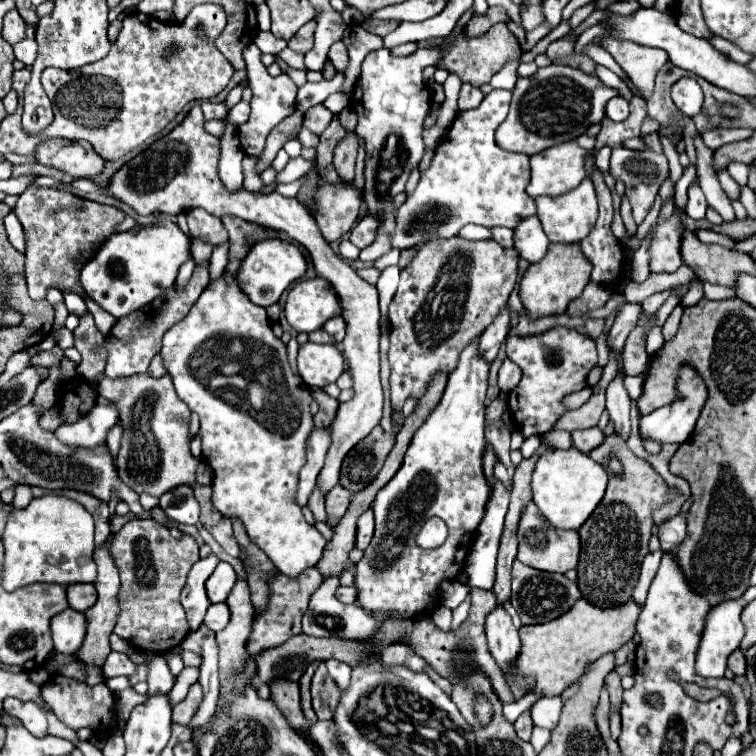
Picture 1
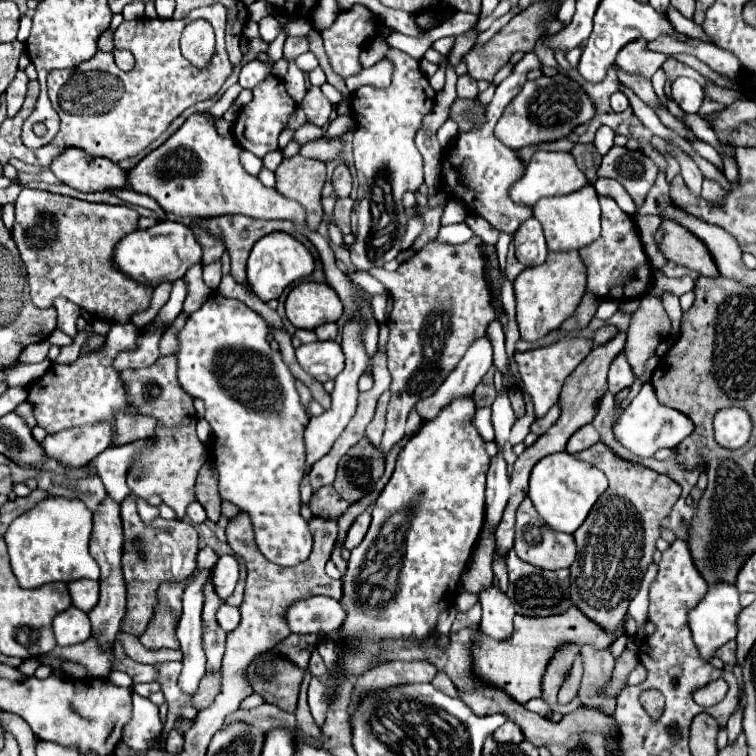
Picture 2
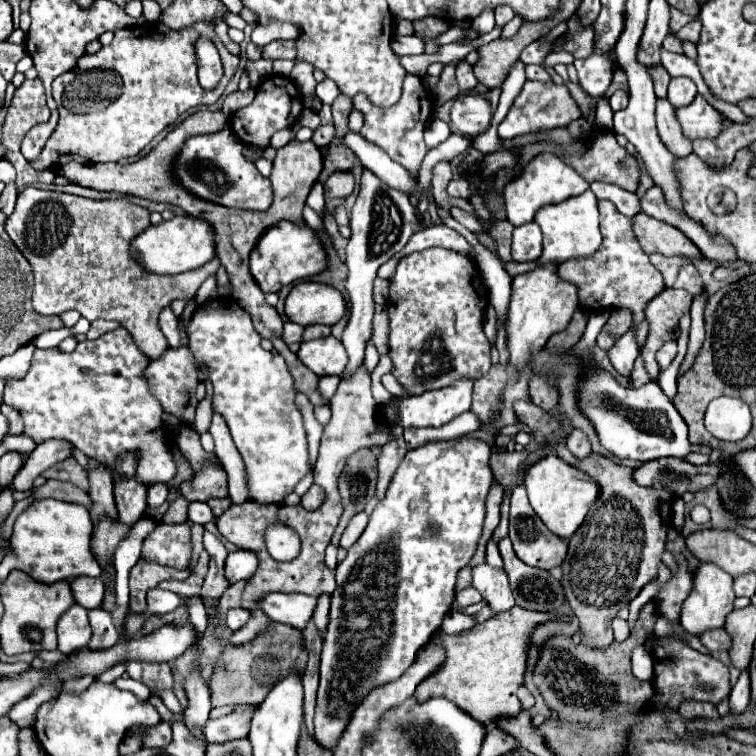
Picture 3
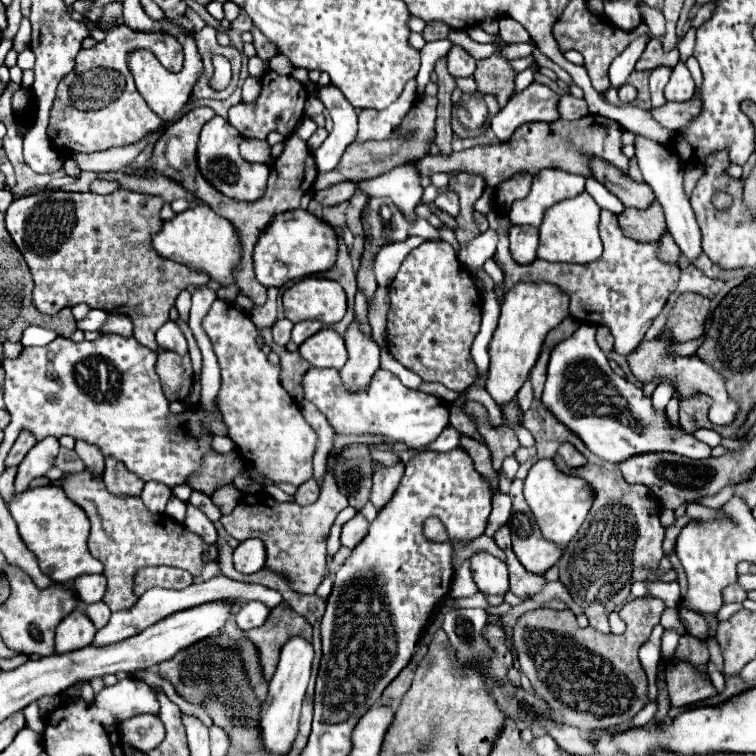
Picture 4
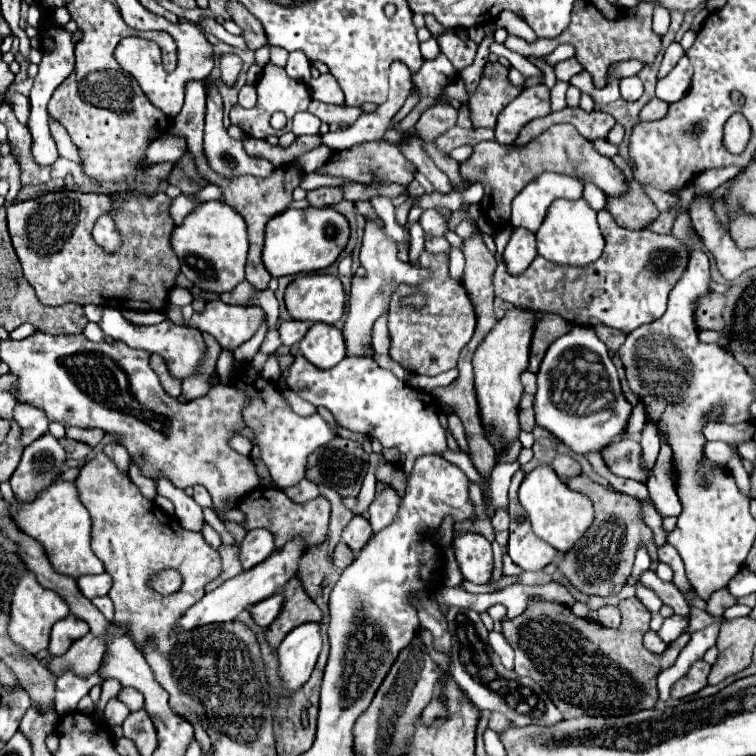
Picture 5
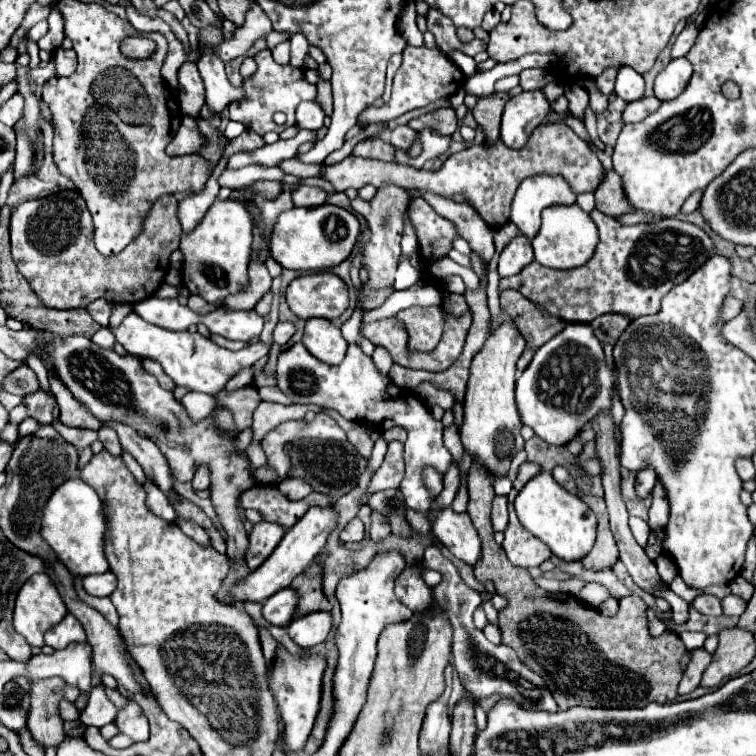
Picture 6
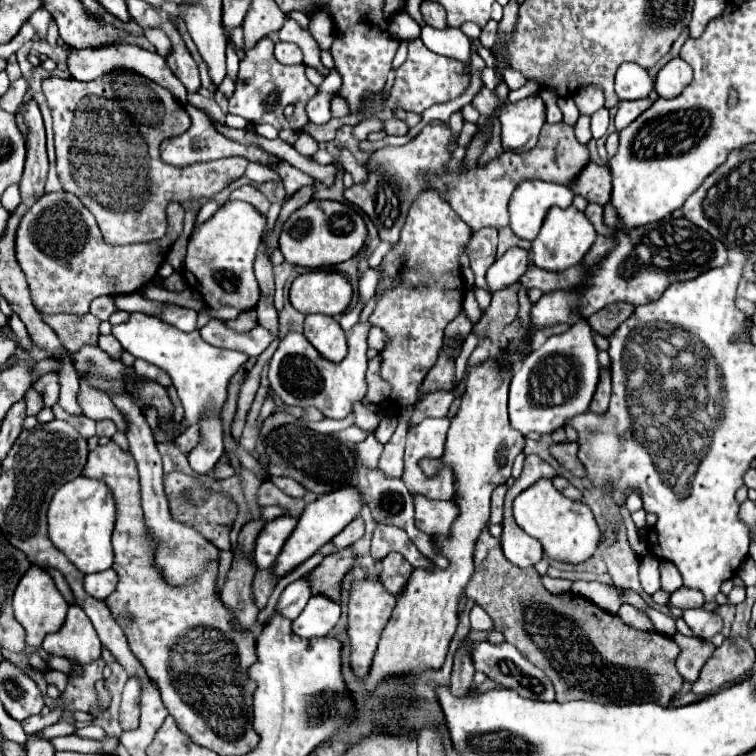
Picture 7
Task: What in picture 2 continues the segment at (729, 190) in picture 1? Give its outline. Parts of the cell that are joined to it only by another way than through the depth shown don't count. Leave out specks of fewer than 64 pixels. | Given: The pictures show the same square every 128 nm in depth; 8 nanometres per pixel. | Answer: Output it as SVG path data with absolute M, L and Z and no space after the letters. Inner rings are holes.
M688 138L688 142L692 144L692 148L700 154L700 156L704 156L708 162L712 162L718 170L724 170L724 164L722 164L722 158L720 158L720 154L710 146L710 144L706 144L706 142L702 142L702 140L698 140L698 138Z

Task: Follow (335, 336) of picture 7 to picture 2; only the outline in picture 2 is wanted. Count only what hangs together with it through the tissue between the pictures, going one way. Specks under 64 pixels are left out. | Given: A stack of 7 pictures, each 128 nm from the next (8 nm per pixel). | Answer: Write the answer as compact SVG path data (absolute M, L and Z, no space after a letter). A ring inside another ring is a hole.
M312 342L296 350L296 358L306 374L318 382L334 380L344 370L344 354L338 342Z

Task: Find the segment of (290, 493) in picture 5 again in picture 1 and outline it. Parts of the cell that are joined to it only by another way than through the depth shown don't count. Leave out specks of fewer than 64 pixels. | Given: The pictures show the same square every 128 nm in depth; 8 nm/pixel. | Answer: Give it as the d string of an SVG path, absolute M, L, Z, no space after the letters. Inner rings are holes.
M340 484L336 488L332 488L332 492L326 496L326 512L328 512L328 520L332 526L336 526L340 522L340 518L344 516L344 512L348 510L350 498L352 498L352 492L342 488Z

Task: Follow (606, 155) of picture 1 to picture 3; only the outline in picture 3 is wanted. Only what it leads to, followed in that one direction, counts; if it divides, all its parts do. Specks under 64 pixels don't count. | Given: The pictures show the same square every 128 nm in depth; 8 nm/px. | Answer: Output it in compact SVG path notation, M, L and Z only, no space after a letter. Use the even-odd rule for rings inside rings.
M600 100L598 108L596 108L596 118L594 118L594 126L606 132L612 132L612 108L608 106L608 100Z

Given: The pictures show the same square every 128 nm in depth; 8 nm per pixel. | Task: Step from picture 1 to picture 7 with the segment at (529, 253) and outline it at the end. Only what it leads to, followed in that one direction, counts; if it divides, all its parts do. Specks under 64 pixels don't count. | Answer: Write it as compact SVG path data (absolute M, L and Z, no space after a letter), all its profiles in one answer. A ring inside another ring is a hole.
M518 246L508 248L506 254L488 268L488 274L486 274L488 286L492 288L492 292L512 286L526 272L526 268L528 268L528 250Z

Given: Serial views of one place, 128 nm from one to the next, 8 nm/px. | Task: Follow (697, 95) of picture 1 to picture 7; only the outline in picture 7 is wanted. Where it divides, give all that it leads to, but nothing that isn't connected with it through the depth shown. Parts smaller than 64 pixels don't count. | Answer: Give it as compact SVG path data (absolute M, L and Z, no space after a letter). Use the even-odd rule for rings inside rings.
M682 58L670 60L656 76L654 88L660 98L676 98L692 80L692 68Z

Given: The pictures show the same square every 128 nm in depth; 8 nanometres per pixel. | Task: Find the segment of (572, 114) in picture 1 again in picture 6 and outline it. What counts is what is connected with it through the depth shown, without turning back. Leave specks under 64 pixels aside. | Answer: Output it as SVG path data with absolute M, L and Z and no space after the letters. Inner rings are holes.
M542 90L520 92L504 106L500 140L510 148L524 148L532 130L542 124L548 112L550 104Z

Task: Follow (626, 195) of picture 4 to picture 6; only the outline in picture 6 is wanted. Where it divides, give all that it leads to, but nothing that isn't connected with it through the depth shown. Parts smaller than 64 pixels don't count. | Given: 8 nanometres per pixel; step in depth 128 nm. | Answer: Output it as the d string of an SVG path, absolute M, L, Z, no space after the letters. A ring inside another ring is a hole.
M564 122L558 124L542 124L532 132L528 138L528 144L520 150L512 150L504 146L504 142L494 144L476 144L468 146L466 150L452 154L440 170L426 172L426 170L414 170L410 166L402 164L388 164L382 160L368 160L368 158L356 158L348 156L346 160L326 166L324 164L324 178L334 184L336 190L344 192L348 188L360 190L366 184L372 184L376 188L382 188L384 184L396 184L406 190L430 190L434 194L440 194L444 198L450 198L454 194L464 194L466 202L482 216L482 220L490 228L498 228L510 220L510 204L514 198L516 188L520 182L528 176L536 174L560 174L568 180L572 190L576 194L582 192L594 192L600 186L600 180L604 180L604 166L598 160L596 152L580 140L570 126Z

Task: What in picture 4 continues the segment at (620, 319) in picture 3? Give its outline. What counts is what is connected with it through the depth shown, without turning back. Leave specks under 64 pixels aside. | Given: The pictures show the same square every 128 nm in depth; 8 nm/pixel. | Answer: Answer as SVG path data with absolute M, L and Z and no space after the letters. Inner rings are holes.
M598 326L596 342L598 342L598 346L600 346L600 350L602 350L602 352L606 352L606 354L608 354L608 352L612 350L614 340L612 340L612 334L608 332L608 328L606 328L606 326Z

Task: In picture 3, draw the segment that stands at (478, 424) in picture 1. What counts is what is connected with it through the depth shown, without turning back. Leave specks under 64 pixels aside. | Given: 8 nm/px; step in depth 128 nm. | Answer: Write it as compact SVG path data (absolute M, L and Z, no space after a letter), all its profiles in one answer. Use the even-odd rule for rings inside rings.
M454 438L454 440L436 440L436 442L426 442L418 448L412 448L406 452L404 460L400 462L400 466L396 468L396 474L390 480L390 486L386 490L384 500L380 500L370 516L370 522L366 526L366 530L362 532L362 536L358 538L358 542L354 546L348 548L348 556L338 564L336 568L336 592L332 594L332 606L330 606L330 624L324 636L324 650L322 650L322 664L320 664L320 688L318 688L318 704L316 704L316 716L314 716L314 740L328 748L334 750L338 738L342 736L354 708L360 704L360 700L376 686L386 684L390 680L396 680L404 674L404 670L414 662L416 652L426 646L434 634L440 630L440 624L444 620L444 616L450 612L452 602L454 602L454 588L456 588L456 574L470 562L474 550L476 550L476 542L482 534L482 524L484 524L484 502L486 502L486 494L490 490L492 484L492 470L490 470L490 446L478 438Z

